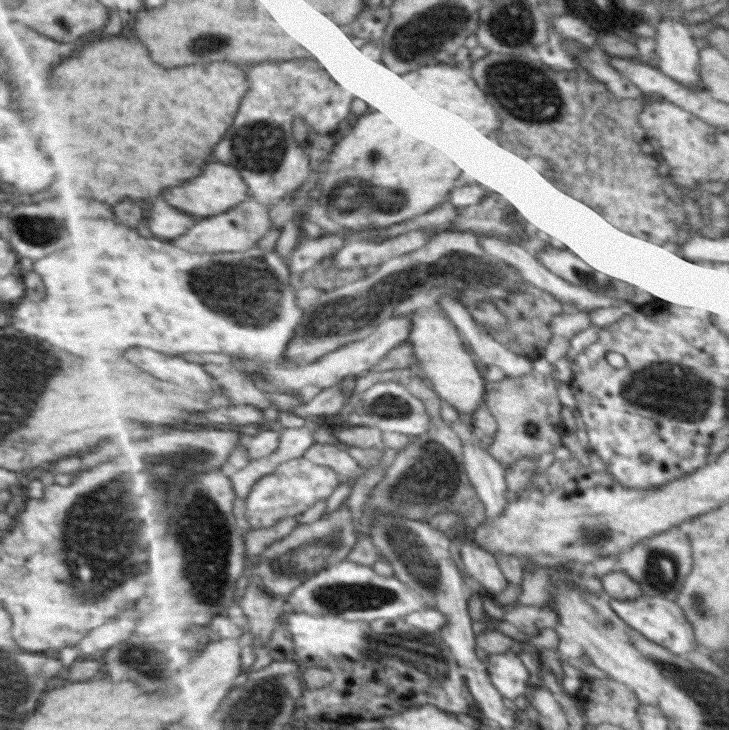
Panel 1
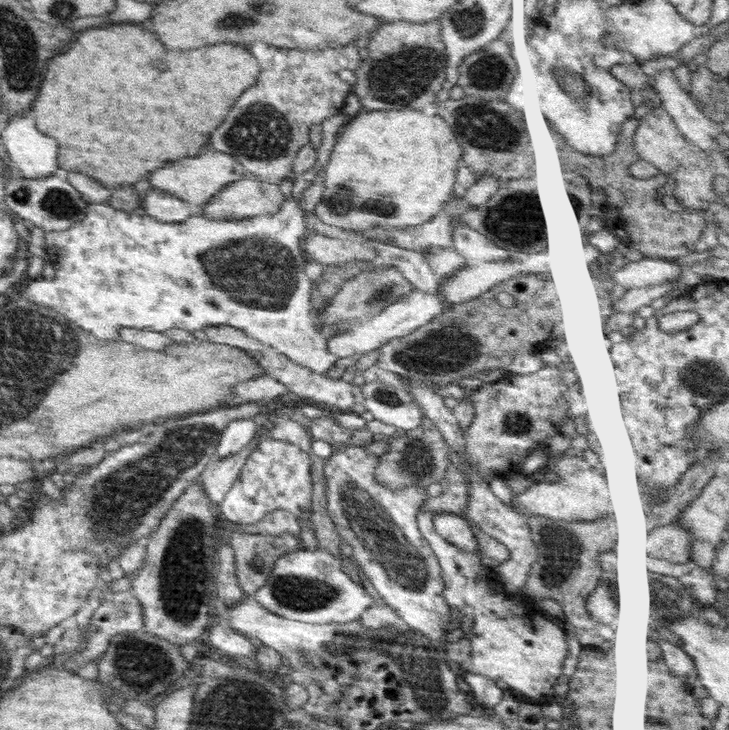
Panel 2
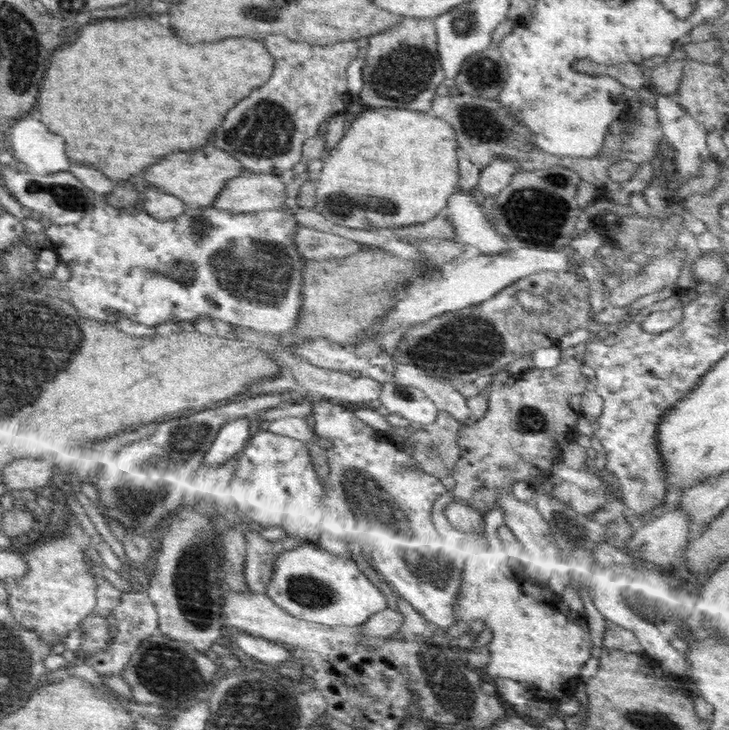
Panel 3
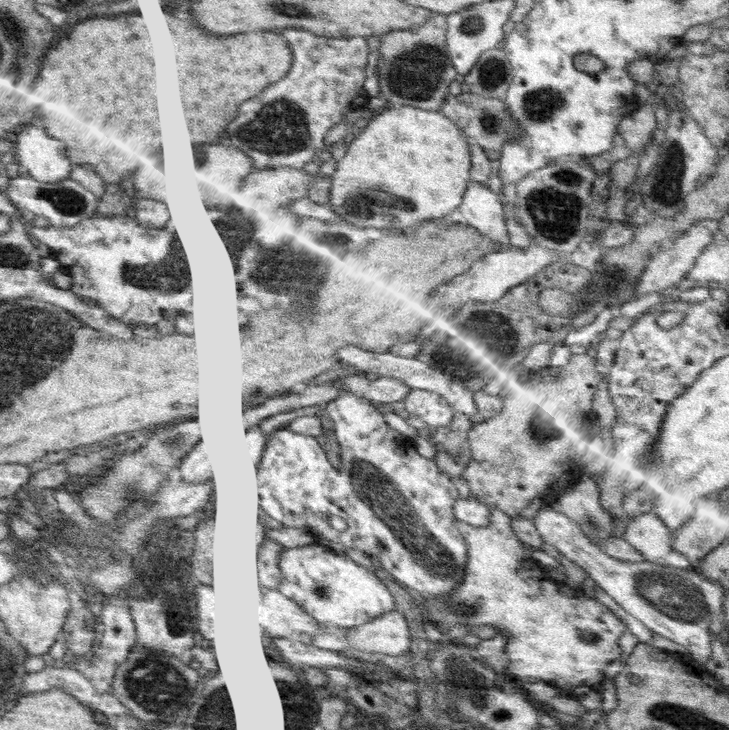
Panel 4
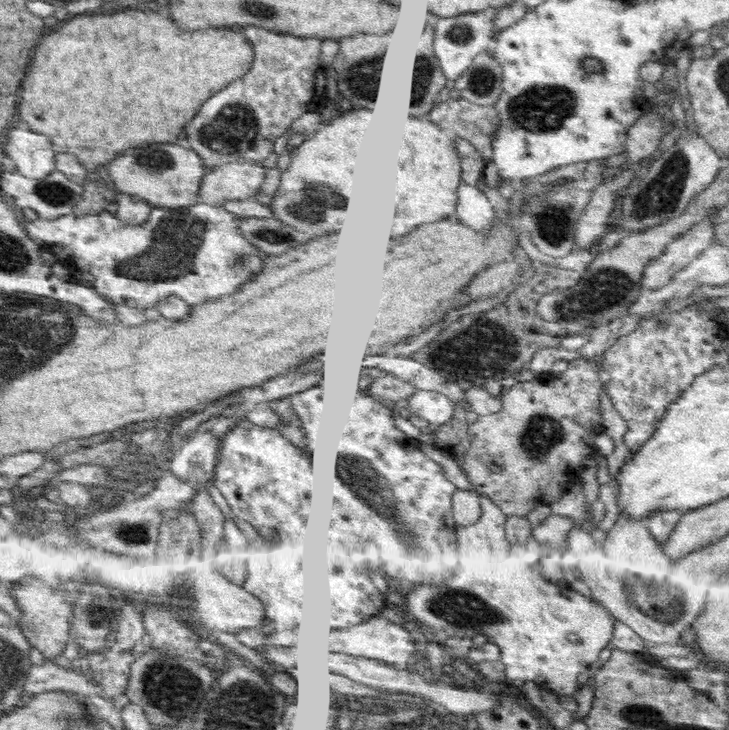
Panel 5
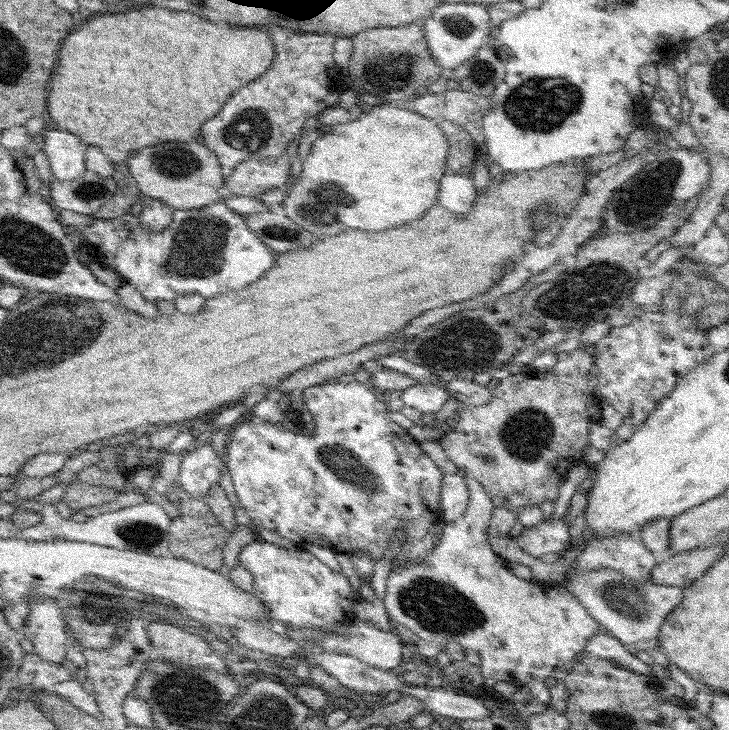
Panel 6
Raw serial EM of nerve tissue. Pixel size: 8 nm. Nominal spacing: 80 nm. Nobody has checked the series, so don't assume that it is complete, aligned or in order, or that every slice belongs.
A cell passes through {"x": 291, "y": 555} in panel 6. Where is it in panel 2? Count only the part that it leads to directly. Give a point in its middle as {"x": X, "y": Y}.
{"x": 308, "y": 587}

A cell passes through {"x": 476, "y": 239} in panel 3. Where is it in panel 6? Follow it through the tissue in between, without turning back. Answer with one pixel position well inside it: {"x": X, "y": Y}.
{"x": 456, "y": 194}

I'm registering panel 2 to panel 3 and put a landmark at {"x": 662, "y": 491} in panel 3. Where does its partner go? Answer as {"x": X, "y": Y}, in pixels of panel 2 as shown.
{"x": 679, "y": 492}

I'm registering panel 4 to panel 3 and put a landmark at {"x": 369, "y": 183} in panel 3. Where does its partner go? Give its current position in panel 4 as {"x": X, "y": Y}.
{"x": 390, "y": 180}

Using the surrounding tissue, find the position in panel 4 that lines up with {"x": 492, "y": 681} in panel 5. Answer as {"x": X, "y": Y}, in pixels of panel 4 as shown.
{"x": 498, "y": 679}

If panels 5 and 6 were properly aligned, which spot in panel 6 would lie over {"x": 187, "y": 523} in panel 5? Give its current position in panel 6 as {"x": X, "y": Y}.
{"x": 203, "y": 525}

